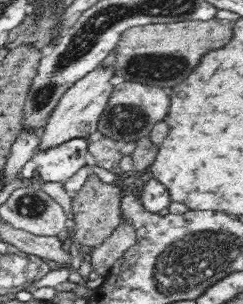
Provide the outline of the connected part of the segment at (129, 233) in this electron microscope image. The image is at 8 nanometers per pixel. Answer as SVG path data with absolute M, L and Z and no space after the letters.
M122 221L101 245L94 247L89 255L92 271L107 277L117 259L135 244L135 228Z

